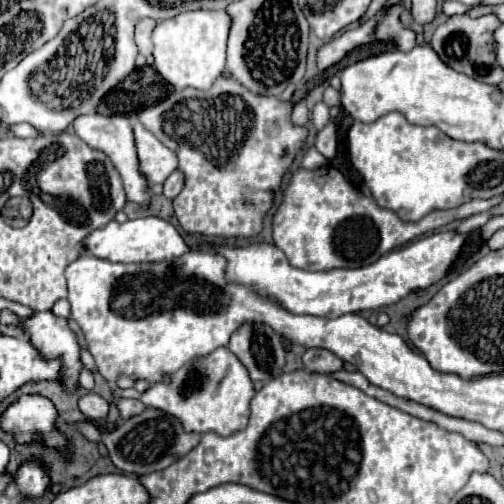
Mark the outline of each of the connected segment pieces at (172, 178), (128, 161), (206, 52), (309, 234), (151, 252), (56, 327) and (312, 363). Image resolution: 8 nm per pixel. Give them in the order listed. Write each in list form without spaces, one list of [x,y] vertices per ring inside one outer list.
[[[175,171],[169,175],[169,179],[165,181],[165,189],[163,189],[163,195],[169,197],[169,199],[175,199],[183,189],[183,173]]]
[[[93,113],[93,115],[81,115],[81,117],[77,117],[77,119],[73,121],[73,127],[75,127],[75,133],[77,133],[89,147],[103,151],[103,153],[113,161],[115,169],[117,169],[119,175],[121,175],[127,201],[137,203],[137,205],[141,205],[141,207],[147,207],[149,201],[151,201],[149,183],[147,183],[147,177],[143,177],[143,173],[139,171],[139,159],[137,159],[137,153],[135,153],[135,135],[133,135],[133,129],[131,129],[131,125],[129,125],[129,119],[123,117],[123,115],[103,117],[103,115],[99,115],[99,113]]]
[[[187,11],[171,19],[157,23],[153,31],[153,57],[155,69],[159,75],[169,81],[175,89],[195,87],[209,89],[213,81],[225,69],[225,51],[227,51],[227,33],[231,29],[231,17],[227,11]]]
[[[331,167],[313,171],[297,169],[273,215],[273,241],[297,269],[309,271],[309,267],[313,267],[315,271],[327,271],[337,267],[363,267],[377,261],[387,251],[409,243],[417,235],[483,213],[501,201],[503,197],[475,199],[457,209],[431,211],[419,223],[403,223],[395,213],[381,209],[373,197],[365,197],[355,189],[341,171]]]
[[[141,217],[129,219],[125,223],[109,221],[103,229],[93,231],[85,239],[85,247],[91,255],[121,261],[121,263],[151,263],[151,261],[177,261],[183,253],[189,253],[191,247],[183,241],[181,233],[167,219],[161,217]]]
[[[51,311],[35,313],[33,319],[23,319],[21,327],[29,331],[29,341],[37,347],[45,357],[61,357],[65,363],[65,385],[69,389],[75,387],[81,359],[79,359],[79,343],[73,331],[67,327],[67,319],[55,317]]]
[[[307,349],[301,359],[307,371],[313,373],[333,373],[343,367],[343,361],[327,349]]]

